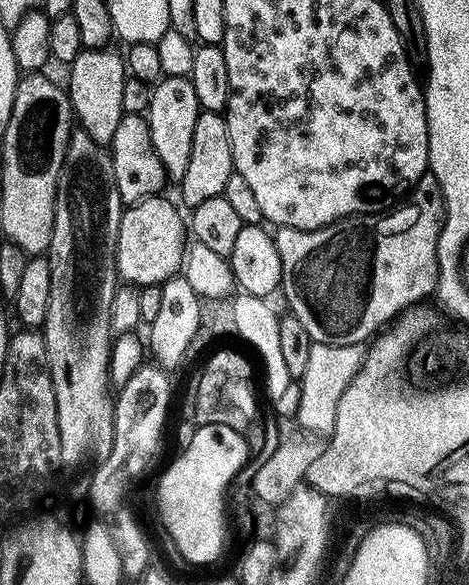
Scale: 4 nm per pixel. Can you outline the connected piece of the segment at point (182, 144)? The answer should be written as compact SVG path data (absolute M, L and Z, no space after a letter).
M163 76L153 82L151 89L154 90L150 93L150 102L146 105L144 116L152 147L156 155L160 155L167 182L180 183L184 179L184 171L188 168L188 155L192 155L192 130L196 127L200 112L196 89L192 87L189 76Z

